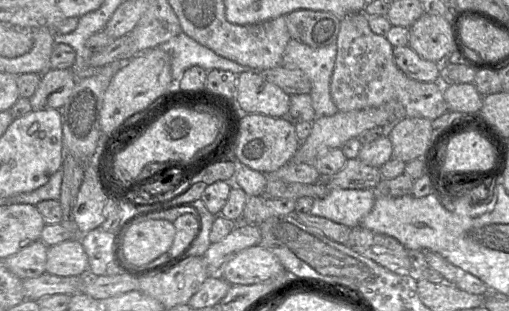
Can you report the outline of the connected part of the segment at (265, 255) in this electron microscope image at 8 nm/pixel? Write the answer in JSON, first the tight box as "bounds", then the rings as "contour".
{"bounds":[220,245,284,285],"contour":[[[262,245],[243,249],[225,263],[220,276],[230,285],[264,282],[284,271],[278,257]]]}

